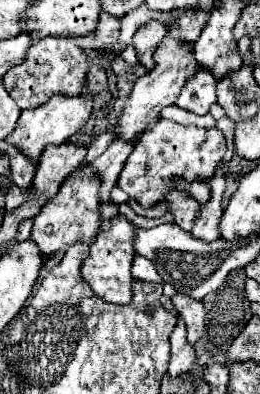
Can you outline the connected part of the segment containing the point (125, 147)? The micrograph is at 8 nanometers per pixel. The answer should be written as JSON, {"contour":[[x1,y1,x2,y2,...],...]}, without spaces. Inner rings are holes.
{"contour":[[115,139,103,155,99,155,93,161,93,167,97,167,97,175,101,175,101,179,105,179,105,183,101,185,101,201,109,199,109,193,113,189,113,185,117,183,117,177,123,169,125,159,129,157,129,153,133,151,135,143,133,141,125,141,125,139]]}

